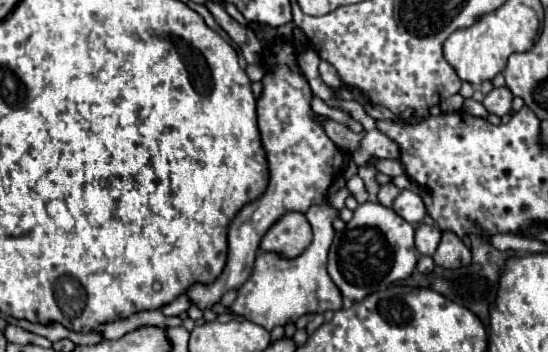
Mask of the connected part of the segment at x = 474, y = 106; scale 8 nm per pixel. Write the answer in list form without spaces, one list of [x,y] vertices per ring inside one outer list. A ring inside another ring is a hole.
[[[473,98],[465,99],[463,109],[471,115],[480,118],[487,118],[489,115],[484,105]]]

